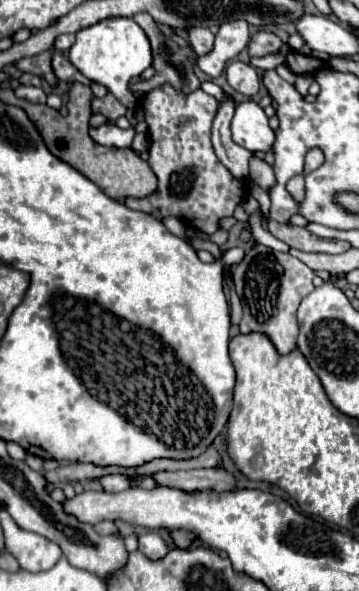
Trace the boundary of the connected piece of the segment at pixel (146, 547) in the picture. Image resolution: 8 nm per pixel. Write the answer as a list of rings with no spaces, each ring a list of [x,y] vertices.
[[[147,532],[147,534],[139,536],[139,550],[145,556],[149,556],[151,560],[159,560],[159,556],[165,556],[167,548],[169,546],[165,544],[165,540],[157,532]]]

